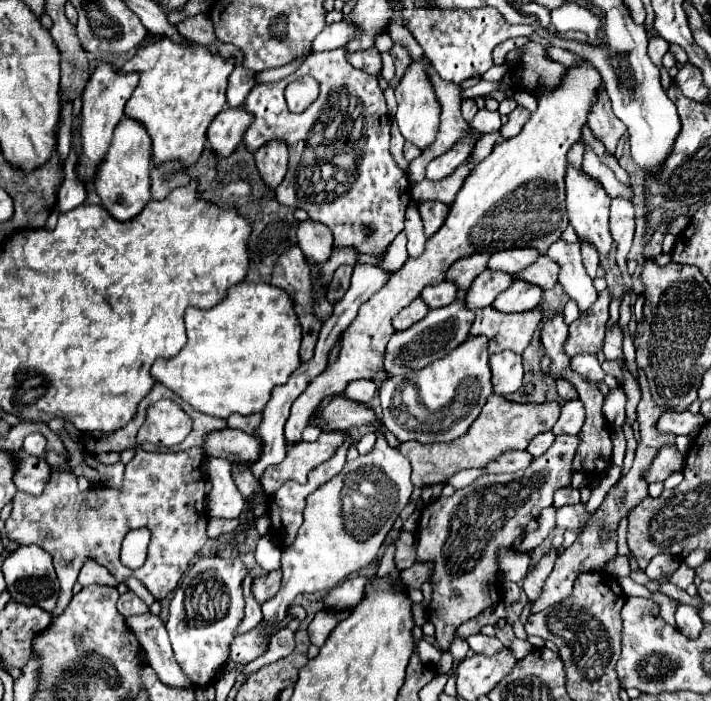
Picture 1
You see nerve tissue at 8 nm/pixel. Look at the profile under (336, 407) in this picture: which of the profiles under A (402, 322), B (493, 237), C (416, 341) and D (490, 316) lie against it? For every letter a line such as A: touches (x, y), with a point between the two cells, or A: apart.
A: apart
B: touches (313, 415)
C: apart
D: apart

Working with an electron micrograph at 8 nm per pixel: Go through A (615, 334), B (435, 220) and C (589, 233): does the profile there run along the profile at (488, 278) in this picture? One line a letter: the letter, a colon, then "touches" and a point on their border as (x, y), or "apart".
A: apart
B: apart
C: apart

